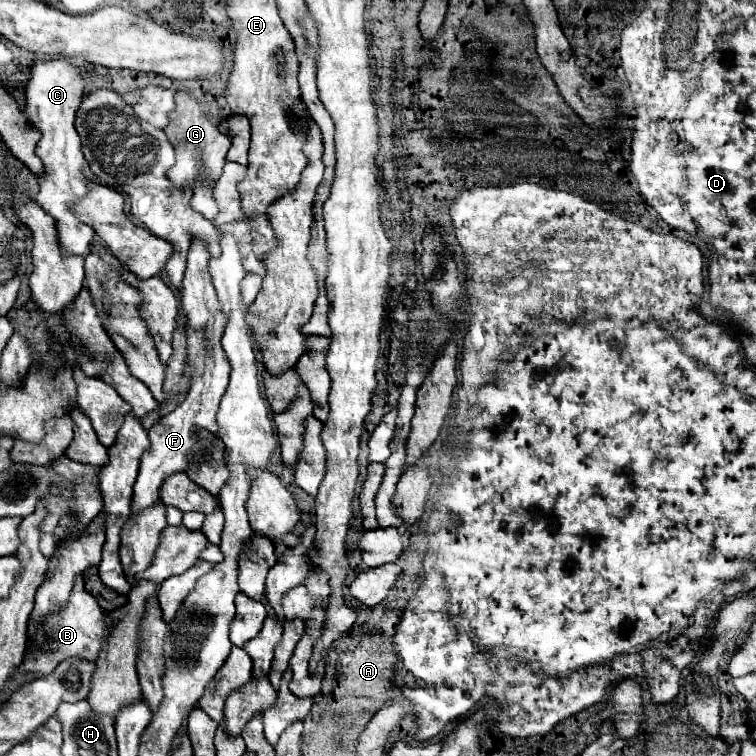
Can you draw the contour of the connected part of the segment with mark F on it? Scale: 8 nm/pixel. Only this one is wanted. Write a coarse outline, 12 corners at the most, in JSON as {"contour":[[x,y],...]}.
{"contour":[[193,240],[181,290],[189,390],[149,430],[131,512],[207,454],[229,384],[225,312],[209,252]]}

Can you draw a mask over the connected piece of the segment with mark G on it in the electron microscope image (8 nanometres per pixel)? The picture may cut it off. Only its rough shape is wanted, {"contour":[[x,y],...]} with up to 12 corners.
{"contour":[[187,92],[163,130],[177,162],[167,180],[195,188],[223,172],[231,140]]}

